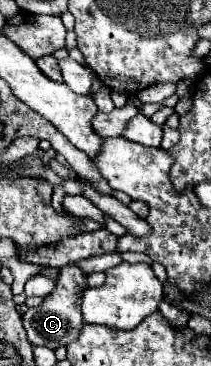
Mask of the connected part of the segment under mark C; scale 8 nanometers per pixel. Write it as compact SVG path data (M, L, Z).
M72 263L64 265L60 269L60 277L56 281L54 291L44 299L44 303L40 307L28 309L22 317L24 329L26 329L32 345L44 345L44 347L56 349L56 347L72 343L80 335L80 331L84 327L82 311L80 311L80 301L82 301L84 289L86 289L86 275L78 267L74 267Z

